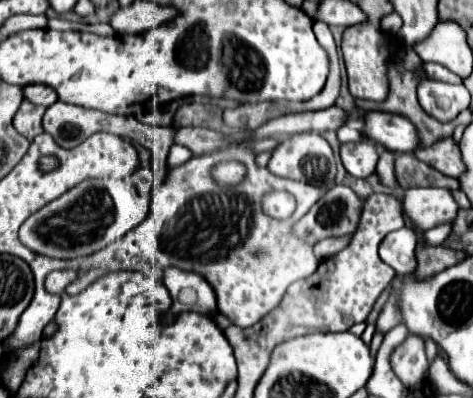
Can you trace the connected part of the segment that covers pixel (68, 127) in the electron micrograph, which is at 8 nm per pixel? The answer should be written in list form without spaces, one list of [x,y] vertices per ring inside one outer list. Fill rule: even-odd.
[[[53,103],[43,115],[43,129],[53,135],[53,139],[65,147],[77,147],[91,133],[113,133],[123,135],[123,129],[129,129],[125,117],[107,115],[95,109],[85,109],[69,103]]]

